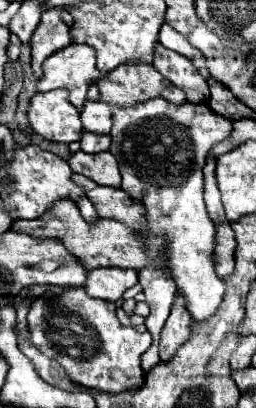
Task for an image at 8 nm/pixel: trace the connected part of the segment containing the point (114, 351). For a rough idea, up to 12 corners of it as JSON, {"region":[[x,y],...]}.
{"region":[[84,288],[38,298],[30,342],[102,392],[142,388],[152,336]]}

